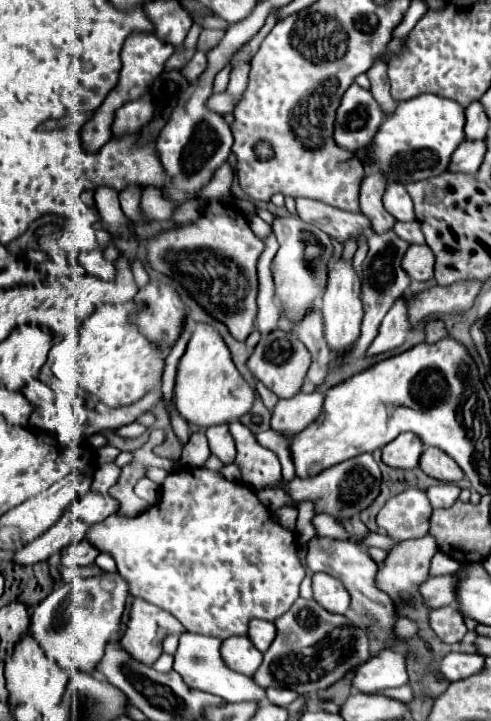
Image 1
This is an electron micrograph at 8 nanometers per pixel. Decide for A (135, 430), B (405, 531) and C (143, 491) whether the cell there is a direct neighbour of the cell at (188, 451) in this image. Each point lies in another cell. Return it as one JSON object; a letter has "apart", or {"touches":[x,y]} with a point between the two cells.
{"A":"apart","B":"apart","C":"apart"}

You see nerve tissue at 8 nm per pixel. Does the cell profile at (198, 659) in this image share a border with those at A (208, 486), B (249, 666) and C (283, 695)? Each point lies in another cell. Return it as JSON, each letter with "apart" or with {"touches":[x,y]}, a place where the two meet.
{"A":{"touches":[205,634]},"B":{"touches":[228,666]},"C":{"touches":[266,696]}}

